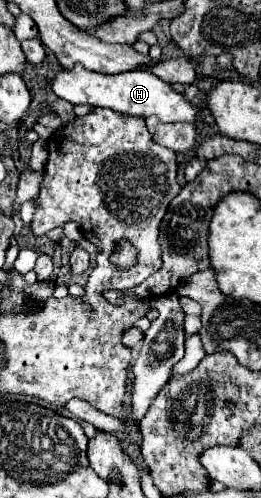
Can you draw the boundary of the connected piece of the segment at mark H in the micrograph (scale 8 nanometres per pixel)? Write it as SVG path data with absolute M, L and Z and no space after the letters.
M73 65L73 69L61 69L51 81L51 91L71 103L71 105L91 105L91 107L105 107L117 111L121 115L137 115L149 117L155 115L161 123L195 123L197 107L193 107L181 93L173 91L169 83L159 79L147 71L127 71L119 75L103 75L95 71L87 71L83 65Z

